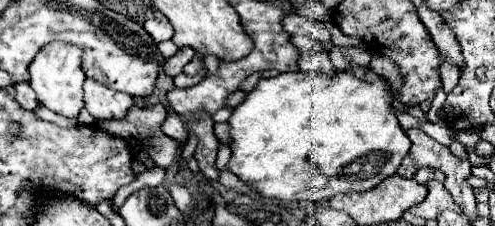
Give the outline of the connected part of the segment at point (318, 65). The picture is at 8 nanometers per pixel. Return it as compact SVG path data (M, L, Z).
M321 48L317 52L307 52L307 54L301 54L299 58L299 70L303 72L329 72L331 70L331 60L327 58L327 50Z

